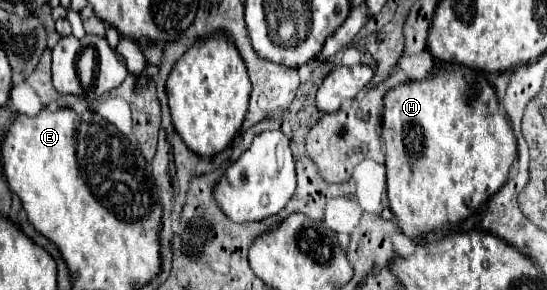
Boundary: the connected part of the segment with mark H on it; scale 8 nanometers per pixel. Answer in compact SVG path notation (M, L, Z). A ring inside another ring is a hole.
M438 63L436 71L422 81L394 87L384 97L382 141L386 147L388 203L402 233L425 238L460 224L474 214L508 181L510 165L516 159L516 137L508 119L500 113L494 87L482 73L450 63Z

